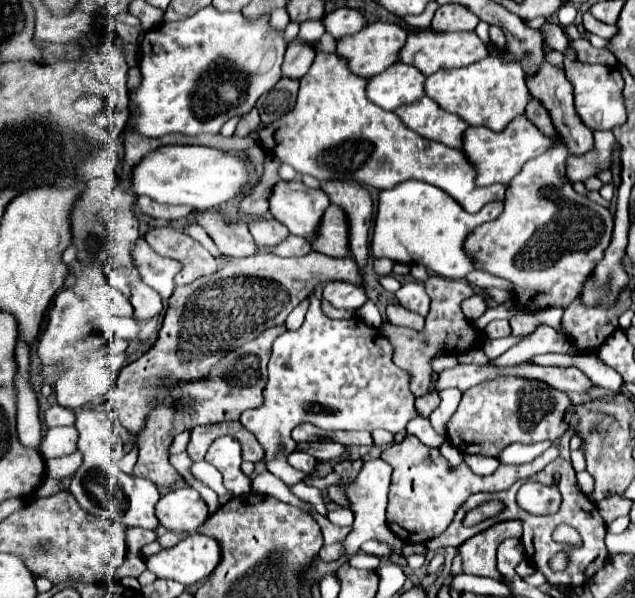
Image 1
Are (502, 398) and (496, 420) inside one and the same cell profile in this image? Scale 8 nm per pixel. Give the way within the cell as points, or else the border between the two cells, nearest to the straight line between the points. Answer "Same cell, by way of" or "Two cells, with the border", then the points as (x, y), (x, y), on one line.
Same cell, by way of (492, 403)

